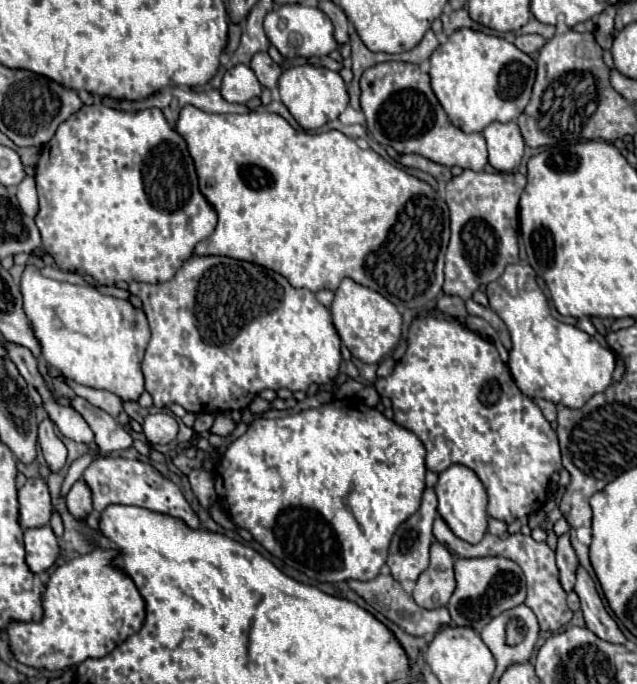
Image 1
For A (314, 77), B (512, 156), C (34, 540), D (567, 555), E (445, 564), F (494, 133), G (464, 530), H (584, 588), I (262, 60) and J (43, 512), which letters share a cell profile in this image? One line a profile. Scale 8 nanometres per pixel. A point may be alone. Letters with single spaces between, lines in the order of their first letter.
A
B F
C
D
E
G
H
I
J

